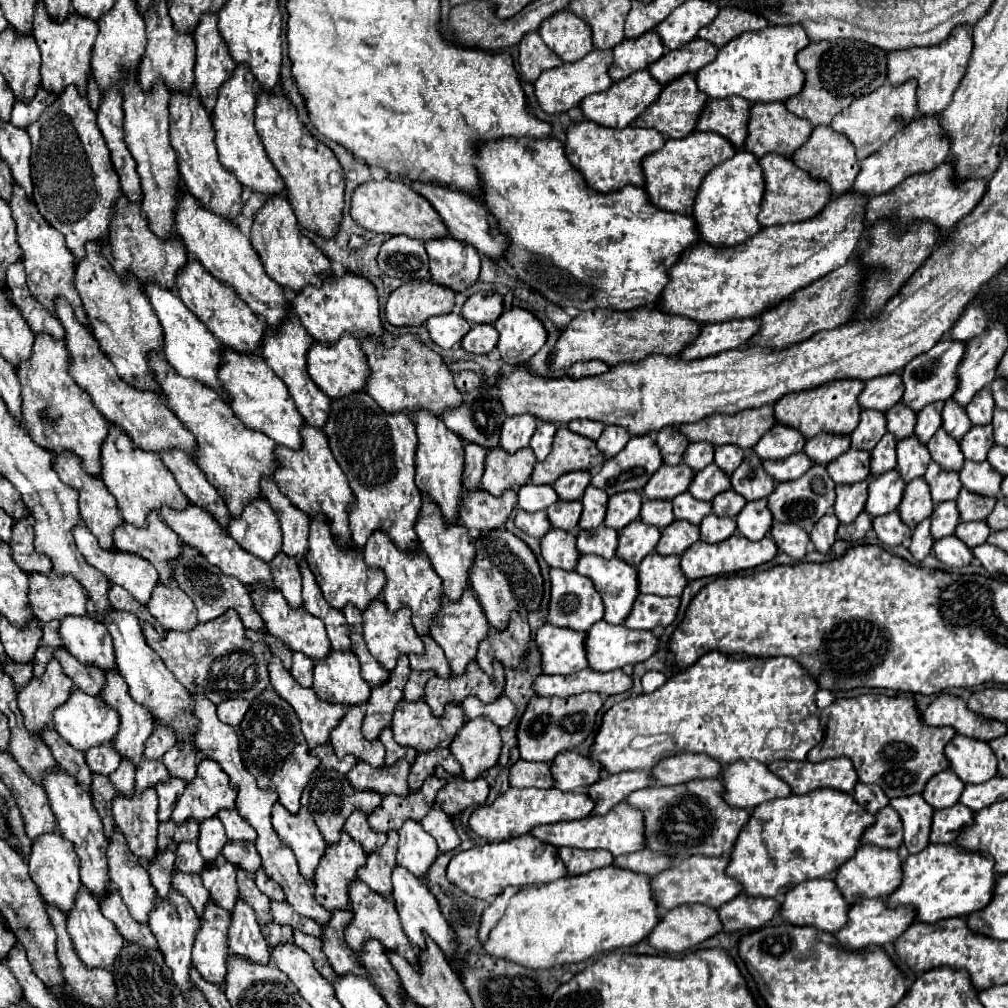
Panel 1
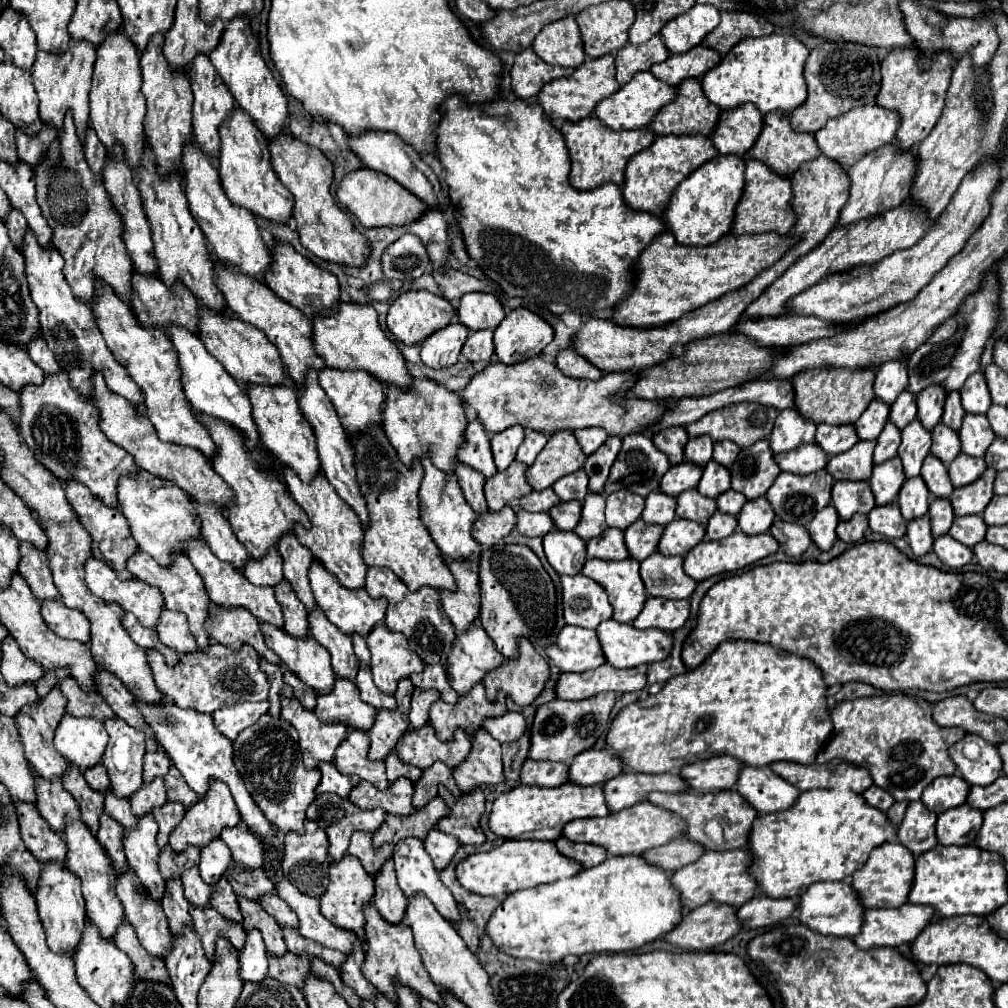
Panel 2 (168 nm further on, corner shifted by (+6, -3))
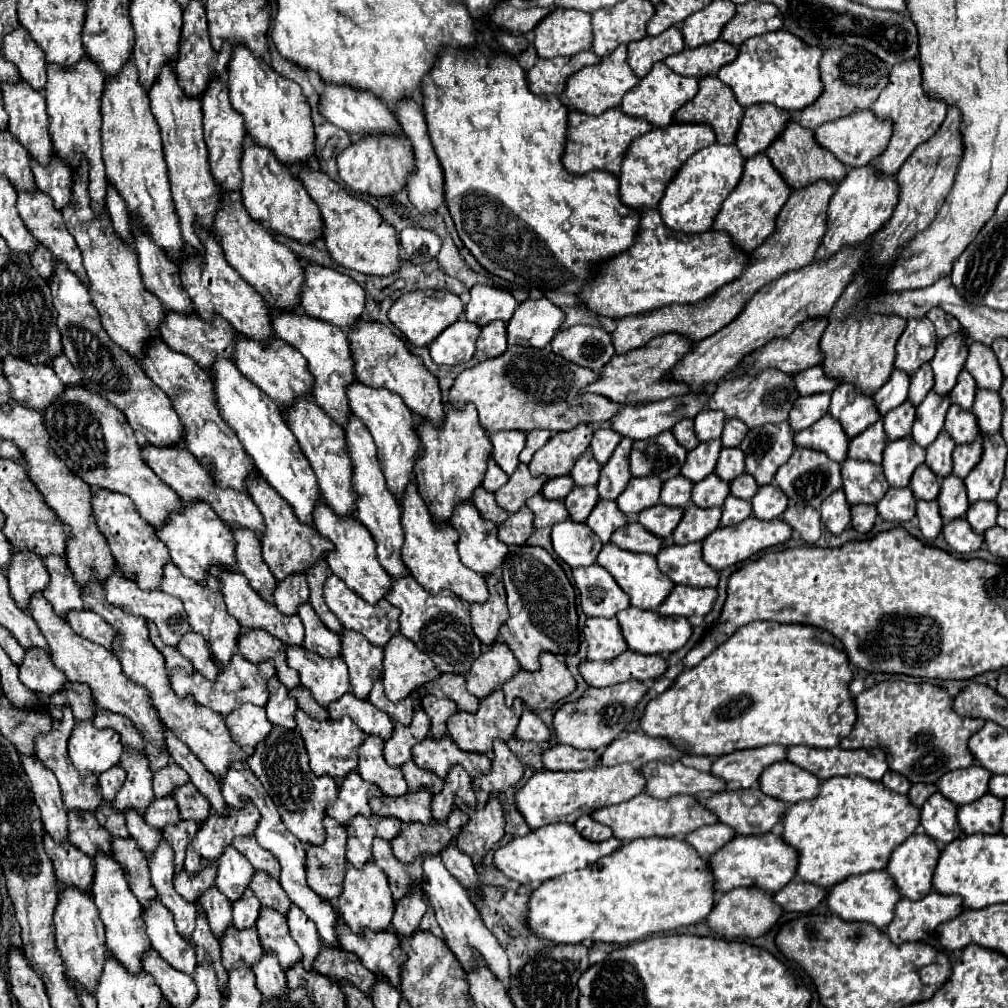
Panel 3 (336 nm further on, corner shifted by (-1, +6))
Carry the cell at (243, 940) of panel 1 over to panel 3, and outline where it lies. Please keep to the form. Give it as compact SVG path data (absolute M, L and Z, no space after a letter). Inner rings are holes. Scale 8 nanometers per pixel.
M265 950L259 962L255 962L251 970L257 976L257 988L261 990L263 996L277 996L279 992L283 992L283 988L287 988L285 972L279 966L275 952Z

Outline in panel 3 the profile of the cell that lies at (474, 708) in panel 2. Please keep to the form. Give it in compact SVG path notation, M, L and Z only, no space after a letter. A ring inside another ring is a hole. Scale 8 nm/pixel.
M493 690L489 696L485 696L479 702L477 712L463 712L459 710L447 720L447 732L453 738L453 742L467 750L467 752L491 752L491 744L495 738L509 740L515 736L515 724L519 722L519 716L523 714L523 702L517 700L515 706L505 706L503 702L503 690Z

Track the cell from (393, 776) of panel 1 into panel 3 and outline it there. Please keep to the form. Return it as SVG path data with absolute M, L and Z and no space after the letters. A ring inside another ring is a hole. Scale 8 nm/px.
M419 788L417 792L407 792L403 796L381 796L371 798L369 806L375 814L395 816L401 822L431 822L431 792Z

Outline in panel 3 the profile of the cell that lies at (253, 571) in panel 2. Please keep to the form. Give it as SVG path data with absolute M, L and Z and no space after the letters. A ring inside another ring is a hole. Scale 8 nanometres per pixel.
M293 574L287 576L287 580L277 582L273 590L273 598L275 598L275 606L283 614L297 614L297 606L309 600L309 588L305 576Z

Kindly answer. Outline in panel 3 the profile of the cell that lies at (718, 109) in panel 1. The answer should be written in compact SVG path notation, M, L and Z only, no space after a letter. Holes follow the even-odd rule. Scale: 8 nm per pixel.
M755 104L755 108L745 108L735 146L741 150L743 158L765 152L789 120L791 114L783 112L783 108L775 108L773 104Z

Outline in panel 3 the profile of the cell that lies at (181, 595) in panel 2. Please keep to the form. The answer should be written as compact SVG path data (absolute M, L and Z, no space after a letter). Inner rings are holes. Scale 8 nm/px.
M167 562L163 566L163 580L161 580L161 590L171 594L171 596L177 596L183 606L185 606L185 612L189 616L189 624L195 632L203 634L203 638L207 640L207 646L211 648L211 654L213 654L213 660L217 662L217 666L225 666L233 652L235 652L235 644L237 644L237 636L239 636L239 622L229 616L227 608L225 608L225 602L223 602L223 596L219 592L219 580L213 576L213 574L207 574L205 576L205 584L199 584L191 578L185 578L179 568L175 568L175 564Z

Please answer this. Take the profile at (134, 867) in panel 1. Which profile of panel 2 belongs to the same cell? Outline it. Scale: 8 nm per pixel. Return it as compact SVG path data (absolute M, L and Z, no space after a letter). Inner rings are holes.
M132 871L118 875L116 893L124 905L126 921L136 929L142 947L150 955L164 959L172 951L172 933L160 903L144 893L140 879Z

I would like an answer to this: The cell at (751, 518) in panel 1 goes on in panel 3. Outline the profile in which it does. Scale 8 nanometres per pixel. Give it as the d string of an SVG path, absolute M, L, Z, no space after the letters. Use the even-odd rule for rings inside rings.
M769 484L769 486L761 486L757 490L751 504L753 504L753 516L755 518L759 518L759 520L775 520L785 512L787 496L783 494L783 490L779 486Z

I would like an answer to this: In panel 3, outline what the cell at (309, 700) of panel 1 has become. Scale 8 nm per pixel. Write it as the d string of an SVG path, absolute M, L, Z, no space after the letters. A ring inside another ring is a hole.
M297 708L295 720L297 720L297 728L299 728L299 732L301 732L303 740L305 740L305 748L307 748L307 754L309 754L309 766L311 766L311 770L317 776L329 774L339 784L339 780L347 772L353 772L355 770L355 764L357 764L357 748L363 742L363 736L365 734L361 732L361 728L351 718L345 716L341 720L331 720L331 718L319 720L319 718L313 718L313 716L305 714L301 708Z

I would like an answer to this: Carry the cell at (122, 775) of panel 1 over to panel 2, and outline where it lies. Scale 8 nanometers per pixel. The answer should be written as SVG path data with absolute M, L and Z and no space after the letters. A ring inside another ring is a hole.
M108 791L104 809L110 817L116 817L116 821L120 821L120 825L124 825L124 829L134 829L136 827L136 817L130 811L130 801L128 799L118 799L112 791Z

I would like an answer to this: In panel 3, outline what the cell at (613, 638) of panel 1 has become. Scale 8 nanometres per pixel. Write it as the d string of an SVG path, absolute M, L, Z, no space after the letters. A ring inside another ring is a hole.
M625 608L623 612L617 614L623 638L627 642L627 648L639 654L671 654L679 648L685 646L685 642L689 640L693 628L687 622L687 618L683 616L661 616L659 612L651 612L651 610L639 610L639 608Z

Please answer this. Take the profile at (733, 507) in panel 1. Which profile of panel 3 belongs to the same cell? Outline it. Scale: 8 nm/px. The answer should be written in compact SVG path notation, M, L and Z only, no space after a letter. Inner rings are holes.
M741 474L739 478L735 478L731 482L731 494L737 496L737 498L743 498L743 500L751 500L755 496L757 488L759 486L755 484L755 480L751 476L747 476L747 474Z

